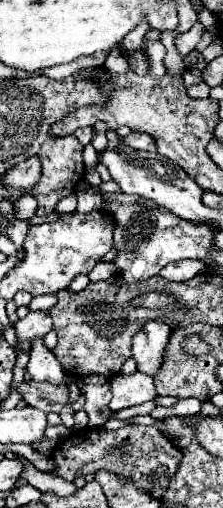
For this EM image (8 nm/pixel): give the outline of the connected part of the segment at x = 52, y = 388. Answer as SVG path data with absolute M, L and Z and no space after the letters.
M21 383L19 391L23 393L23 399L31 405L37 407L43 413L59 413L63 405L69 401L69 389L67 385L53 385L53 383Z

